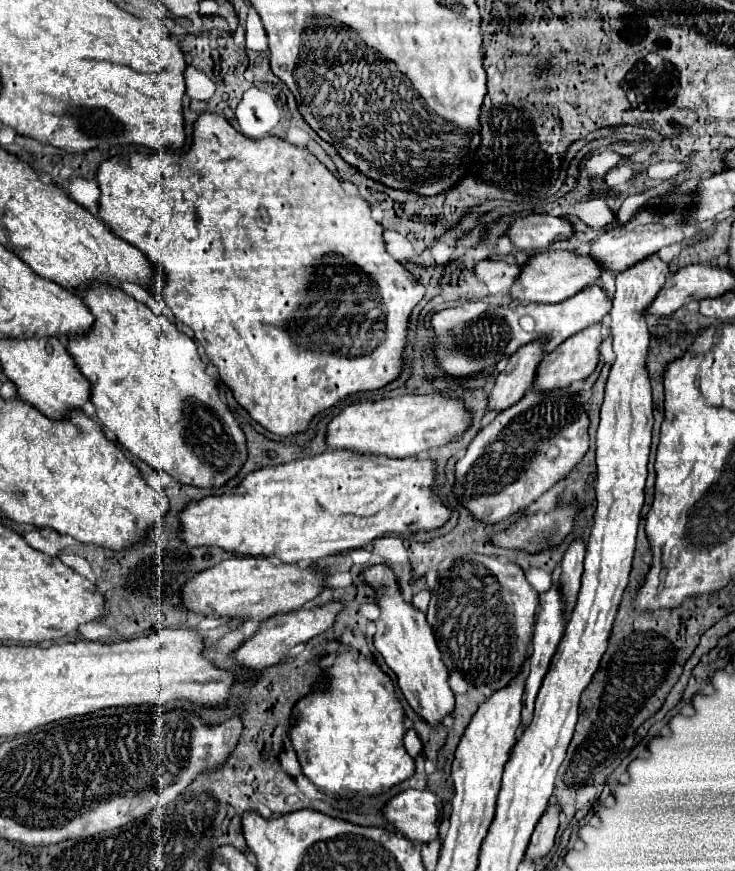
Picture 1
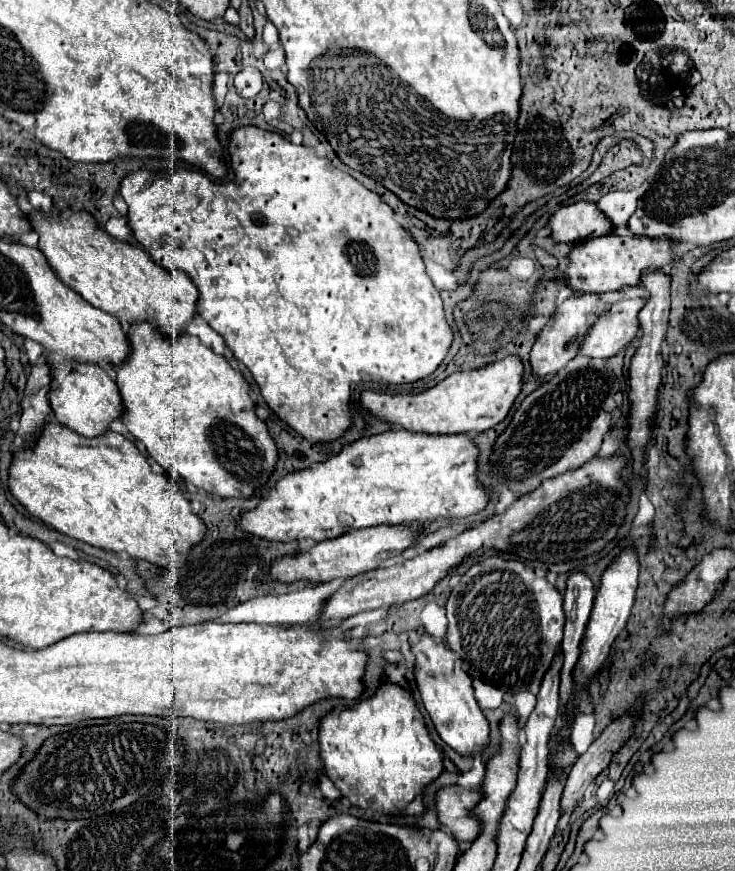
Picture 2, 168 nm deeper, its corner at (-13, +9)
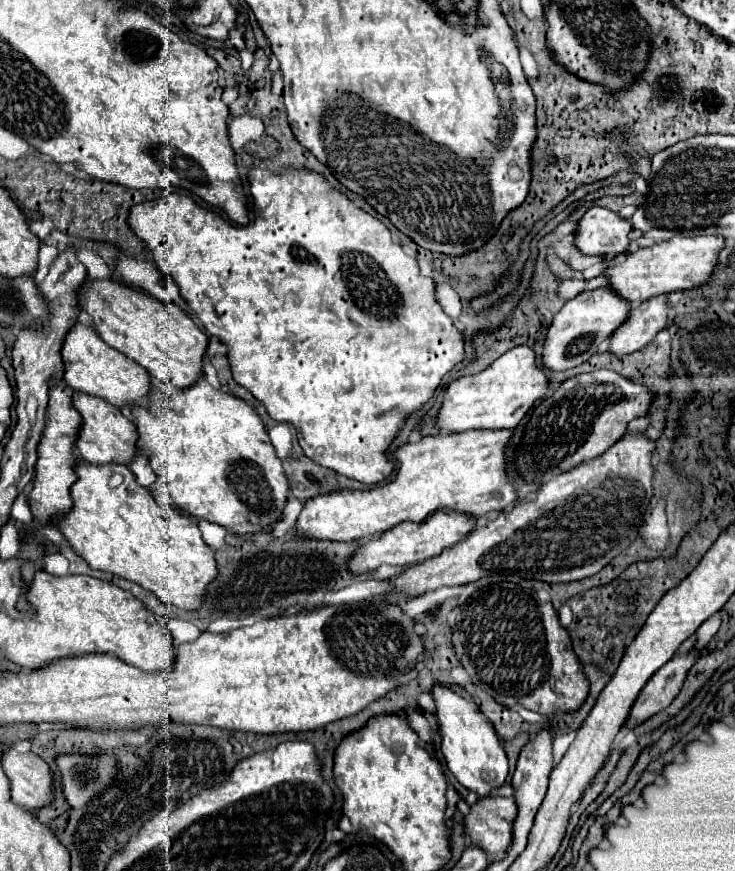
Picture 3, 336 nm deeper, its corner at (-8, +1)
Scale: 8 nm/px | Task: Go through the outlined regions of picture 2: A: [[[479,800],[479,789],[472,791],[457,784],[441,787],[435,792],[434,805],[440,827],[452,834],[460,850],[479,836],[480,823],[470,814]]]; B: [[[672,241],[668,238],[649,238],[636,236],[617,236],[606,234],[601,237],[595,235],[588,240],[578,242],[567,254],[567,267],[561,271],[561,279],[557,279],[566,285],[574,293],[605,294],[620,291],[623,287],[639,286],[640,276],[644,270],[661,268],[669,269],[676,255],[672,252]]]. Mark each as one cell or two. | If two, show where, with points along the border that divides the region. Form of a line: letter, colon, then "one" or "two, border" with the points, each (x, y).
A: one
B: one

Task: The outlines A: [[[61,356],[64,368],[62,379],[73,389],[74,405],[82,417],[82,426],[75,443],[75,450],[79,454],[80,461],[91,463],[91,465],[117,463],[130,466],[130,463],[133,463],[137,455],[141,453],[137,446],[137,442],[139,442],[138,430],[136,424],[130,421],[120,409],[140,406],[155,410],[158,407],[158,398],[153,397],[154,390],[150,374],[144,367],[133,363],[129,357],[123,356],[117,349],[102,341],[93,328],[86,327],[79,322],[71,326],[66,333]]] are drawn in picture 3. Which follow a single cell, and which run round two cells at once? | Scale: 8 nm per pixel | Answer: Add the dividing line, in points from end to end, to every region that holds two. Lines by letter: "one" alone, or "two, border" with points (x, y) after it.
A: two, border (74, 392), (85, 392), (92, 396), (99, 396), (119, 409)

